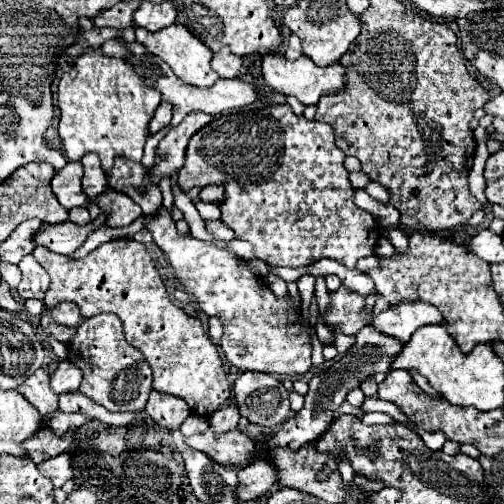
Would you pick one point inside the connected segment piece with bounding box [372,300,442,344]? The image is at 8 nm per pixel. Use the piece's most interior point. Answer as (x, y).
(400, 321)

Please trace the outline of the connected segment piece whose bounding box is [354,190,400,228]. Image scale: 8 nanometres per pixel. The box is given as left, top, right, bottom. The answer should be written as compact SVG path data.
M356 190L356 200L354 200L362 210L370 212L380 226L390 228L390 226L398 226L400 224L400 214L392 204L384 204L372 196L368 196L364 190Z

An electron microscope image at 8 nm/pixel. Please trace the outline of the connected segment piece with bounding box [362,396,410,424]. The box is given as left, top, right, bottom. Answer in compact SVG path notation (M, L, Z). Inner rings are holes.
M364 398L364 404L362 404L362 410L364 412L386 412L386 414L390 414L390 416L394 416L398 422L402 422L402 424L410 424L408 420L406 420L406 416L402 416L402 412L398 412L398 408L394 408L394 404L390 404L390 402L384 402L384 400L380 400L380 398Z

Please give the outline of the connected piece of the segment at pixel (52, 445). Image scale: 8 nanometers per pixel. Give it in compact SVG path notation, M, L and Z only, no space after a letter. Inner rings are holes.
M44 422L44 424L40 426L40 430L22 444L22 450L26 452L28 458L32 458L34 464L40 464L40 462L44 462L44 460L48 460L48 458L52 458L52 456L58 456L58 454L66 452L66 450L68 450L68 444L70 444L72 440L74 440L74 432L72 432L72 430L68 430L68 432L60 438L60 436L52 434L50 426Z

